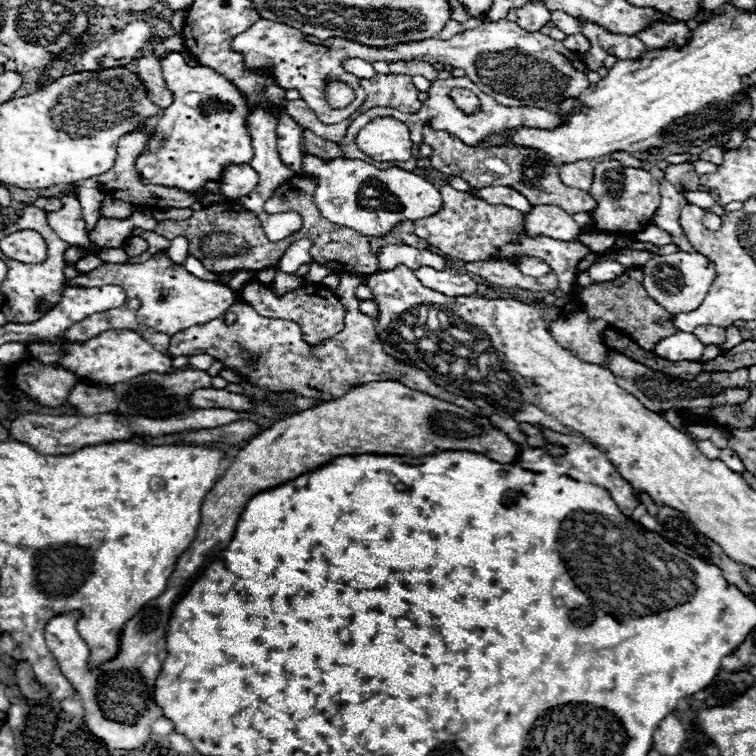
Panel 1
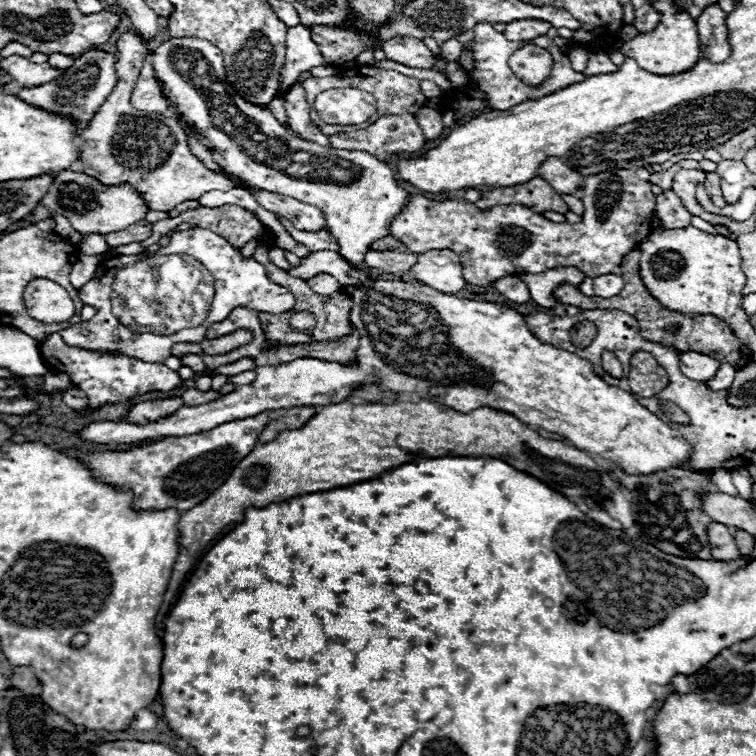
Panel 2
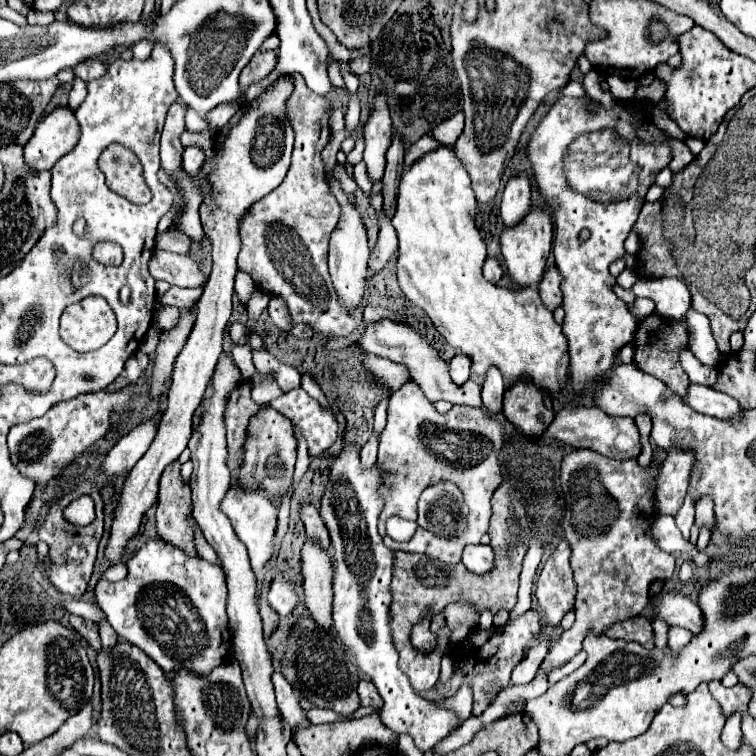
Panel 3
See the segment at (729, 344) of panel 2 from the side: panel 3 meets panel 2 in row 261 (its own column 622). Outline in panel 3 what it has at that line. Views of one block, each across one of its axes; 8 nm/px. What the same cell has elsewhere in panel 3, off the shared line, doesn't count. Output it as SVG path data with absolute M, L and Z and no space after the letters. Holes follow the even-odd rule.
M636 616L632 620L624 620L624 624L616 624L606 630L612 638L624 638L624 640L634 640L646 648L654 648L654 632L652 632L652 622L646 616Z

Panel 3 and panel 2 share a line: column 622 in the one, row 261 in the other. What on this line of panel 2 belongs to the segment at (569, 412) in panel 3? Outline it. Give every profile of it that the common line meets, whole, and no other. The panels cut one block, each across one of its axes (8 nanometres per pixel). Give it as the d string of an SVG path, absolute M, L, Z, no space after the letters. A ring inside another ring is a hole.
M430 250L418 254L418 262L410 272L418 282L444 294L454 294L466 288L462 264L452 250Z

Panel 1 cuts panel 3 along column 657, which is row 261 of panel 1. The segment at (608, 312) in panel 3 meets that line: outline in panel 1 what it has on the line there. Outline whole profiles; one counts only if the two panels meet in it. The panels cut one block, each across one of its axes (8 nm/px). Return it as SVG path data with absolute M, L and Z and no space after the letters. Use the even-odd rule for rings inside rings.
M166 250L154 254L142 264L100 264L88 274L80 274L72 280L66 280L68 284L80 284L84 288L104 286L104 284L116 284L126 290L126 302L118 308L96 312L76 324L70 326L66 336L70 340L88 340L92 336L98 336L100 332L108 328L132 328L144 340L152 344L152 348L160 352L168 352L168 342L176 332L182 332L184 328L206 324L206 322L225 314L226 310L236 302L236 294L232 288L220 284L220 282L204 282L193 276L182 266L170 260ZM160 292L166 292L168 298L160 302Z

